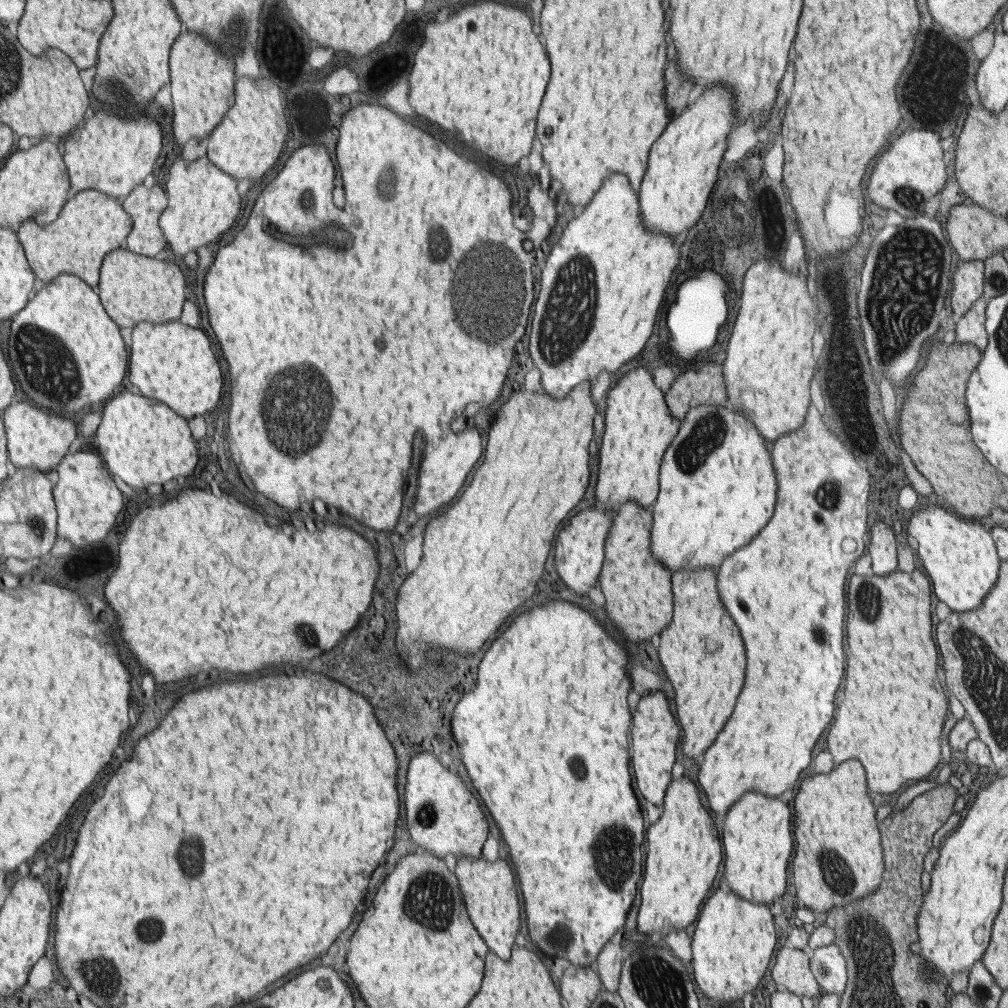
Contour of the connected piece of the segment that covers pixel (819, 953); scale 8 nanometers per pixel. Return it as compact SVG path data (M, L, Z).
M833 943L813 950L809 955L810 970L821 988L821 993L841 995L847 984L847 964L839 947Z

